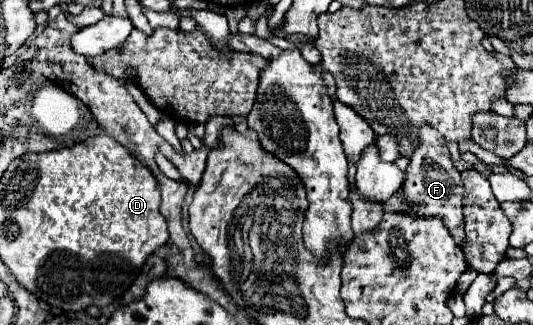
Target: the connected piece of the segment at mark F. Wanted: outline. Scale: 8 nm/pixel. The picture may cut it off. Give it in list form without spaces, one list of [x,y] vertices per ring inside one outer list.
[[[419,129],[419,149],[415,149],[411,163],[405,171],[405,181],[401,185],[403,199],[405,199],[405,211],[411,217],[439,217],[443,225],[451,231],[451,237],[459,245],[459,249],[465,249],[465,221],[463,221],[463,181],[461,173],[453,165],[449,147],[443,141],[441,133],[435,133],[435,129]]]

